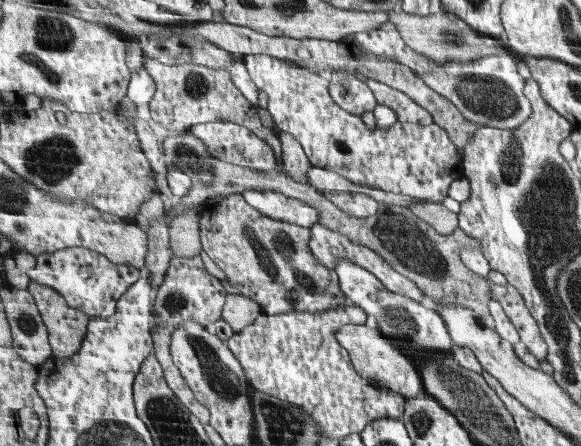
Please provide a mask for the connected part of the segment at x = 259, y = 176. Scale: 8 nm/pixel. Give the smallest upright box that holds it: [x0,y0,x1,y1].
[146,161,496,328]

